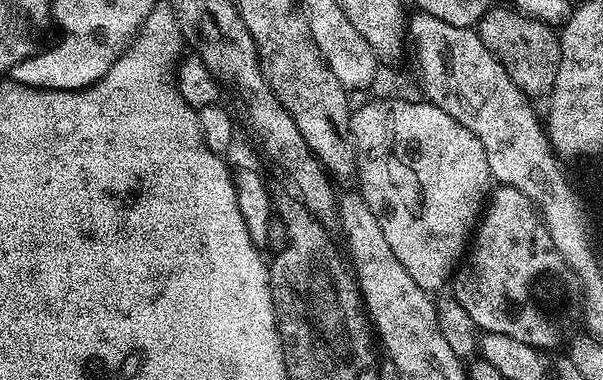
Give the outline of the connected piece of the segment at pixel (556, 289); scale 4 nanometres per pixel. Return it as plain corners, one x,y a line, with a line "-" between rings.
498,185
495,190
495,193
493,190
489,194
484,212
468,245
470,270
466,277
461,271
453,274
452,297
461,302
471,316
472,323
482,333
506,335
508,339
516,339
539,351
558,349
575,336
574,328
579,328
582,319
582,285
572,267
564,263
560,251
556,251
546,225
531,201
520,191
516,191
516,187

